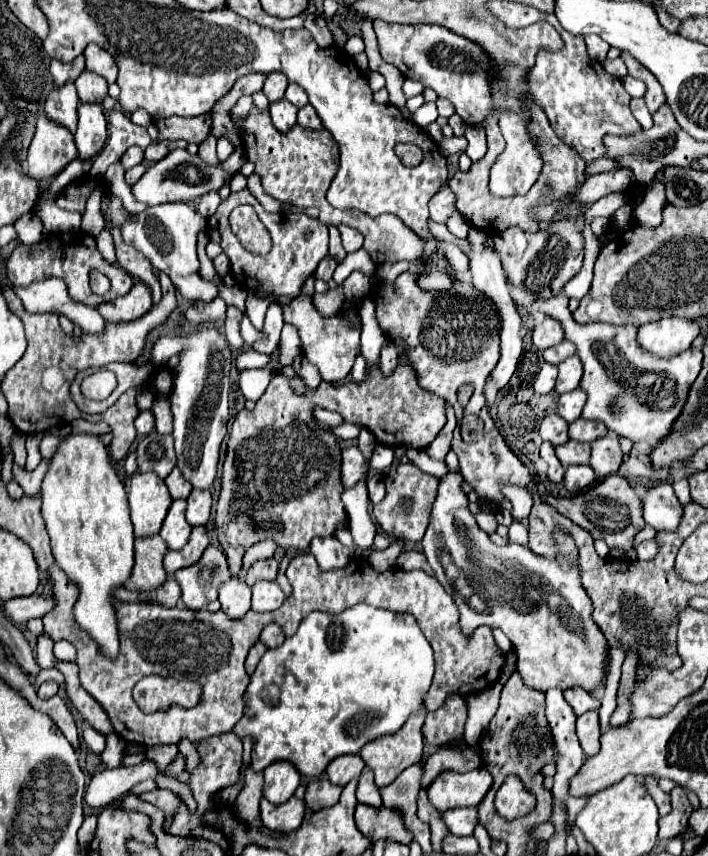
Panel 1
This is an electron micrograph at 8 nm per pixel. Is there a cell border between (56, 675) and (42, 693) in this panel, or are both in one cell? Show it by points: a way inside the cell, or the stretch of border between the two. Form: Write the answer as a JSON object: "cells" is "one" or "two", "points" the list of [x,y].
{"cells":"two","points":[[36,690],[39,688],[39,685],[41,685],[41,683],[45,683],[45,681],[56,681],[60,685],[61,690]]}

